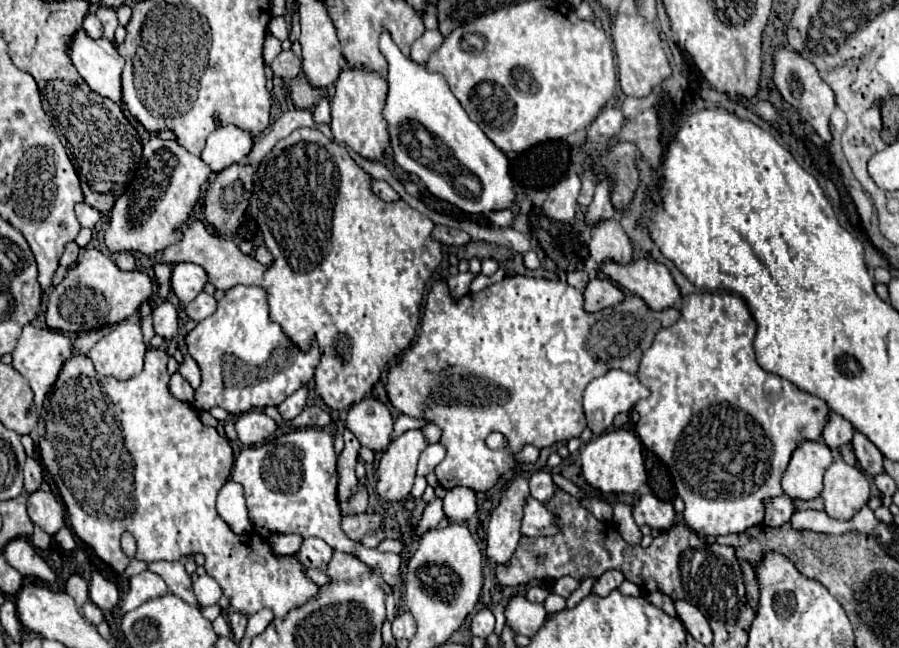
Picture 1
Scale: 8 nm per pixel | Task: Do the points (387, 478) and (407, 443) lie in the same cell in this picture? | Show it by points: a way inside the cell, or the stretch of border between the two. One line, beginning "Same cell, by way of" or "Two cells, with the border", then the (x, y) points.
Same cell, by way of (396, 457)

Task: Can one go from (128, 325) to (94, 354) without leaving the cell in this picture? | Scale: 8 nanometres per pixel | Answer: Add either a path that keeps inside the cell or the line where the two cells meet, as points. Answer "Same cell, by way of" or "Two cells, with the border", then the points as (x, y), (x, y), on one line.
Same cell, by way of (121, 345)

